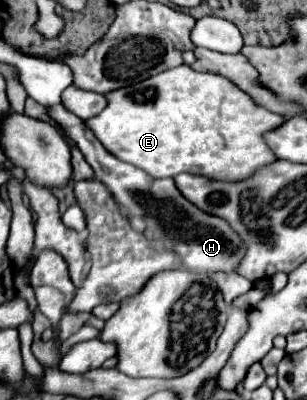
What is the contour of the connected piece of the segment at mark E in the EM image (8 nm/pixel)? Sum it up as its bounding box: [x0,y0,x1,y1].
[83,65,283,181]

